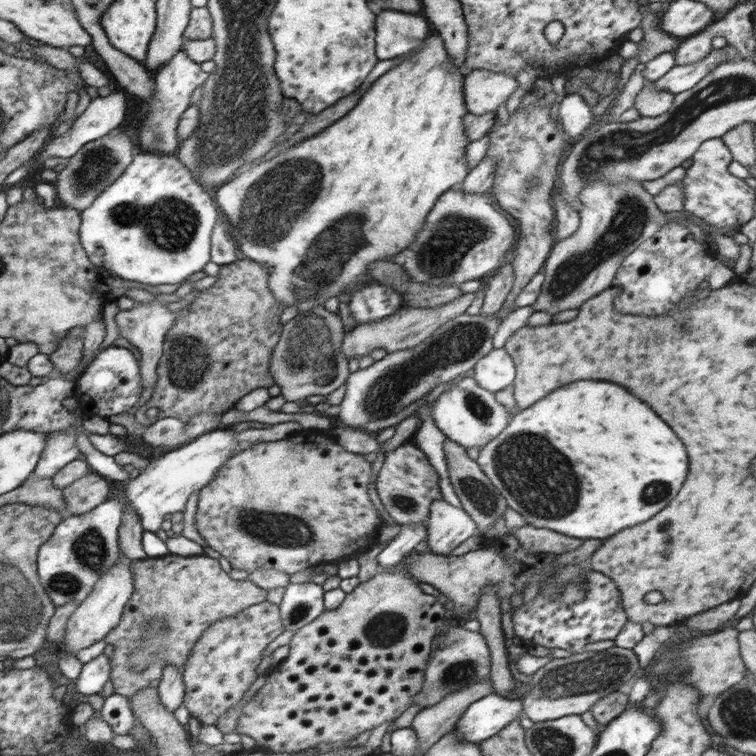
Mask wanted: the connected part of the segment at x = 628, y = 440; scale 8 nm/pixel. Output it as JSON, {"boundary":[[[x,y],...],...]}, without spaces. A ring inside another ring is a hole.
{"boundary":[[[579,380],[575,384],[567,384],[563,388],[555,388],[551,396],[545,396],[545,400],[539,400],[535,408],[525,408],[515,413],[510,420],[511,426],[507,426],[500,435],[495,436],[490,443],[479,449],[479,456],[475,461],[478,468],[491,481],[491,484],[498,490],[498,494],[505,500],[506,507],[515,510],[525,519],[525,523],[535,528],[548,528],[559,534],[576,539],[597,538],[603,540],[617,530],[625,526],[633,527],[633,524],[649,520],[653,514],[657,514],[681,488],[685,476],[687,476],[687,454],[681,444],[681,440],[673,434],[673,430],[639,398],[631,396],[625,388],[611,384],[611,382],[595,382],[595,380]],[[565,456],[567,456],[567,494],[565,494]]]}

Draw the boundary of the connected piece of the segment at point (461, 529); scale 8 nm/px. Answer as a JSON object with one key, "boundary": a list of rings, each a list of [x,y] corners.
{"boundary":[[[434,501],[426,520],[427,552],[446,555],[469,536],[478,534],[478,526],[465,510],[446,501]]]}

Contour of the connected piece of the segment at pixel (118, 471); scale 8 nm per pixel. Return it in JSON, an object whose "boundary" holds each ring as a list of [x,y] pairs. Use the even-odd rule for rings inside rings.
{"boundary":[[[87,434],[78,435],[78,446],[83,452],[83,459],[91,466],[92,472],[111,482],[126,483],[128,481],[129,474],[114,462],[112,456],[106,456],[97,451]]]}

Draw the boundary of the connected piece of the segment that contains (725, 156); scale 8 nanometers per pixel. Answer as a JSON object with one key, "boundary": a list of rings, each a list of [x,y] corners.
{"boundary":[[[721,137],[703,140],[691,155],[691,160],[691,165],[685,169],[680,180],[686,196],[682,210],[687,210],[706,224],[717,228],[735,223],[743,225],[743,222],[753,218],[753,188],[749,188],[743,179],[735,178],[727,172],[731,156],[721,142]]]}

